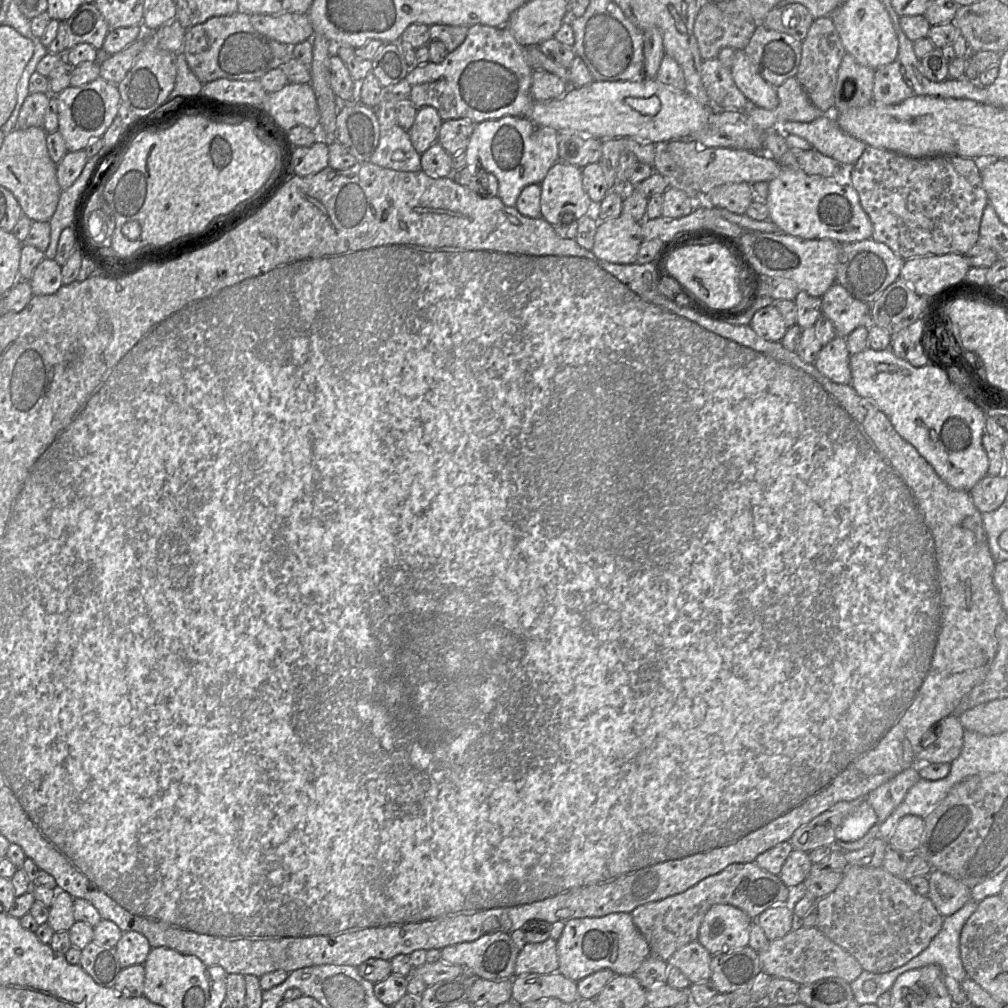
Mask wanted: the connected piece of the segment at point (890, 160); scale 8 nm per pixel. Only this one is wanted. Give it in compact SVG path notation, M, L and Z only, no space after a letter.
M868 146L852 167L844 168L847 181L857 191L861 207L871 220L871 239L885 244L902 259L909 259L948 253L964 255L977 243L982 213L988 204L981 182L981 168L986 160L956 155L912 158Z

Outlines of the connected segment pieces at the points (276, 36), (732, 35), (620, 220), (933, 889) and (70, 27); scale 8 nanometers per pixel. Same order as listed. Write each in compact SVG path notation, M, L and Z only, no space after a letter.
M306 13L253 14L250 15L250 22L259 33L289 46L311 39L314 35Z
M702 1L693 28L701 58L715 59L726 47L744 50L758 24L752 18L724 14L715 2Z
M622 213L615 219L599 222L591 251L607 262L632 264L636 263L642 242L641 222Z
M932 870L927 876L928 897L943 917L948 917L971 900L971 889L952 876Z
M84 4L66 21L66 50L82 43L100 50L109 31L110 28L96 5Z

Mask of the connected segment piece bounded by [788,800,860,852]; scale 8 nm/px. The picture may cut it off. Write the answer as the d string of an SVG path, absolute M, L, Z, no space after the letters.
M854 800L850 802L840 802L831 807L829 810L818 815L813 820L798 828L788 840L791 844L793 850L810 852L821 846L831 846L833 850L833 845L836 841L835 833L837 828L844 822L844 820L851 815L858 806L858 801Z

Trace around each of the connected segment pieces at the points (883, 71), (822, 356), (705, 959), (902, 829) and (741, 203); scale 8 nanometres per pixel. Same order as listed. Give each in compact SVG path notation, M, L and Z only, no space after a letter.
M898 61L875 71L873 100L875 105L896 105L914 96L904 81Z
M835 337L822 346L813 365L825 377L839 384L851 384L850 353L845 338Z
M698 941L679 948L667 961L678 968L691 984L708 981L711 977L712 955Z
M906 815L892 831L888 838L888 845L904 854L913 854L917 851L923 834L924 819L915 815Z
M747 183L721 185L704 197L704 201L710 205L738 215L745 214L754 200L753 187Z

